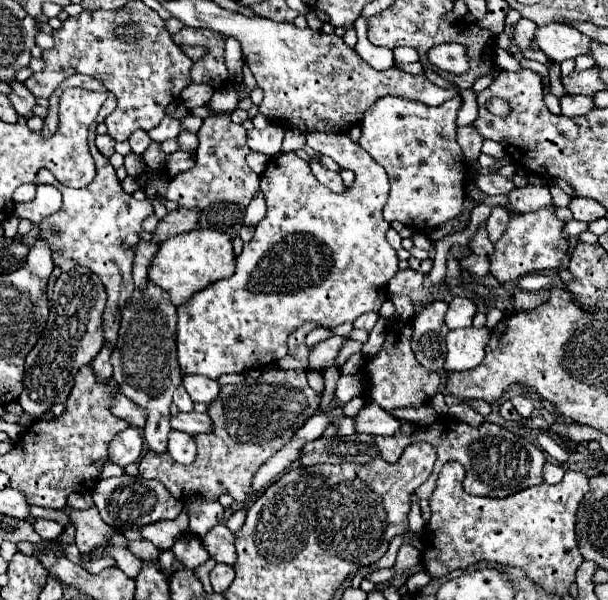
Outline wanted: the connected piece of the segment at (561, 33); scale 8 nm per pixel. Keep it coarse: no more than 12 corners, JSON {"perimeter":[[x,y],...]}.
{"perimeter":[[547,24],[535,34],[553,62],[591,54],[591,38],[569,24]]}

